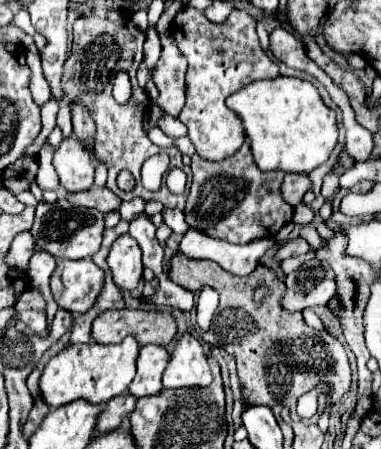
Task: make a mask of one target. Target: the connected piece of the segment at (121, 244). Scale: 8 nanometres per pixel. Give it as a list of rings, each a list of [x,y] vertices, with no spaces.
[[[128,233],[120,235],[108,253],[108,265],[112,269],[114,283],[120,289],[132,291],[138,285],[144,271],[142,251],[138,247],[138,241],[134,241]]]

